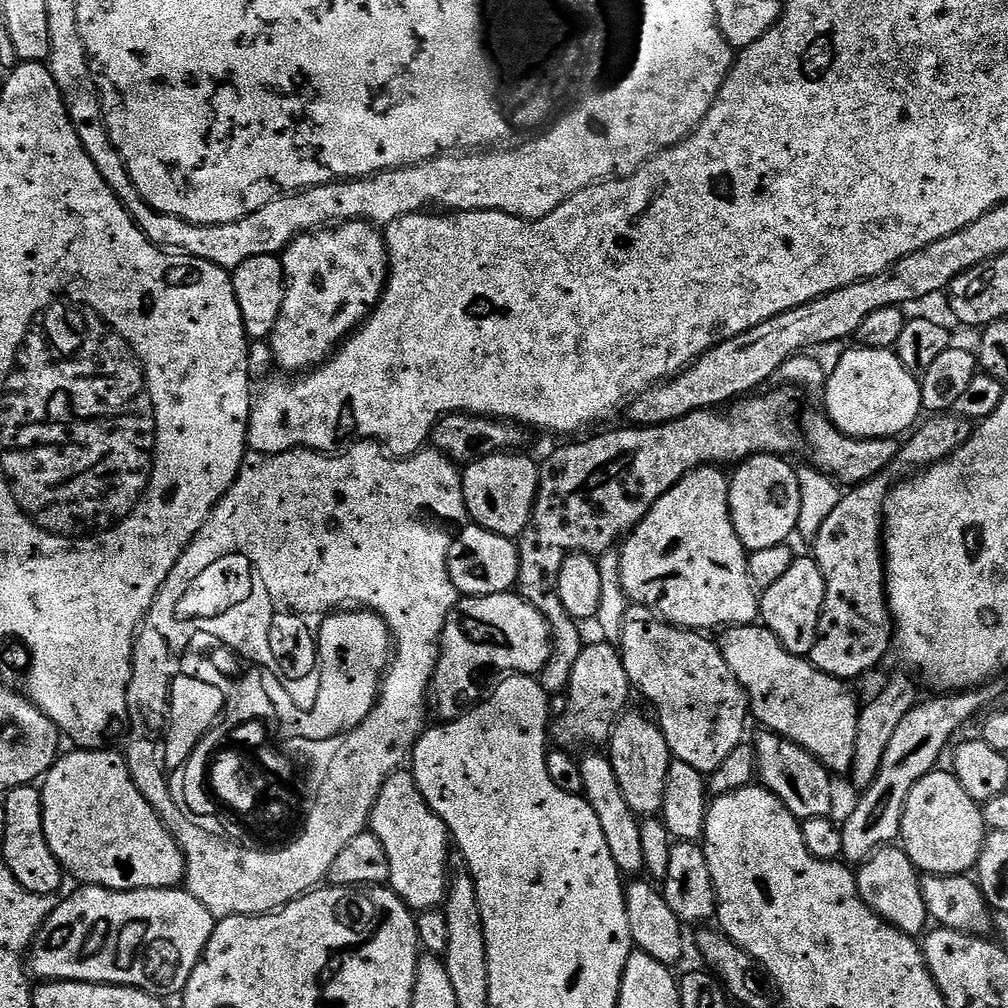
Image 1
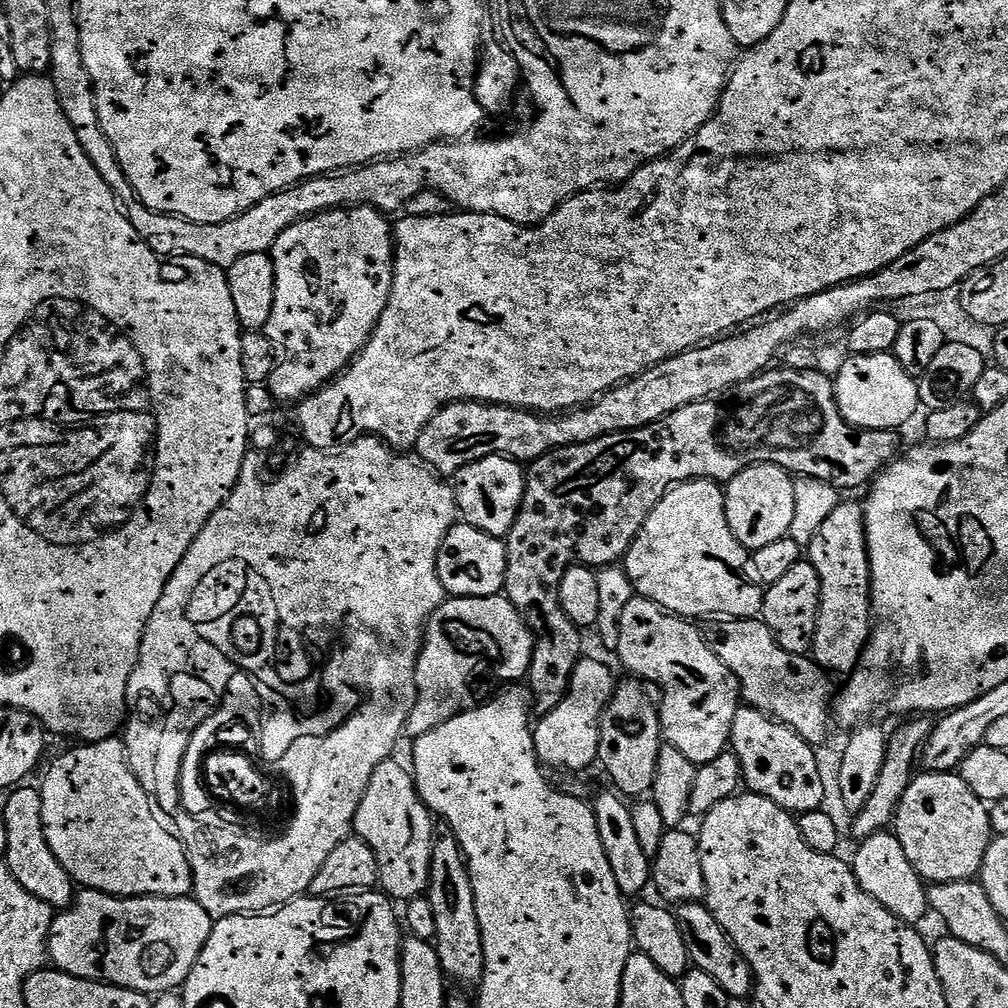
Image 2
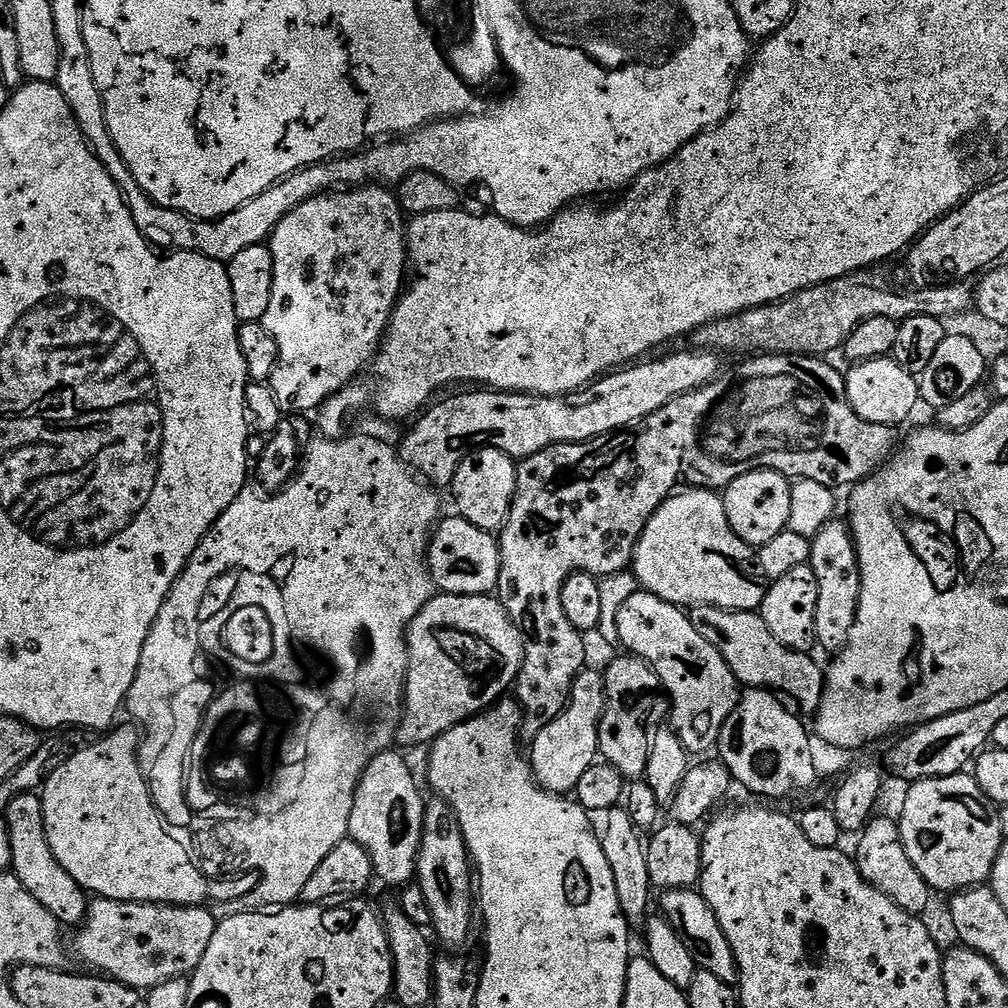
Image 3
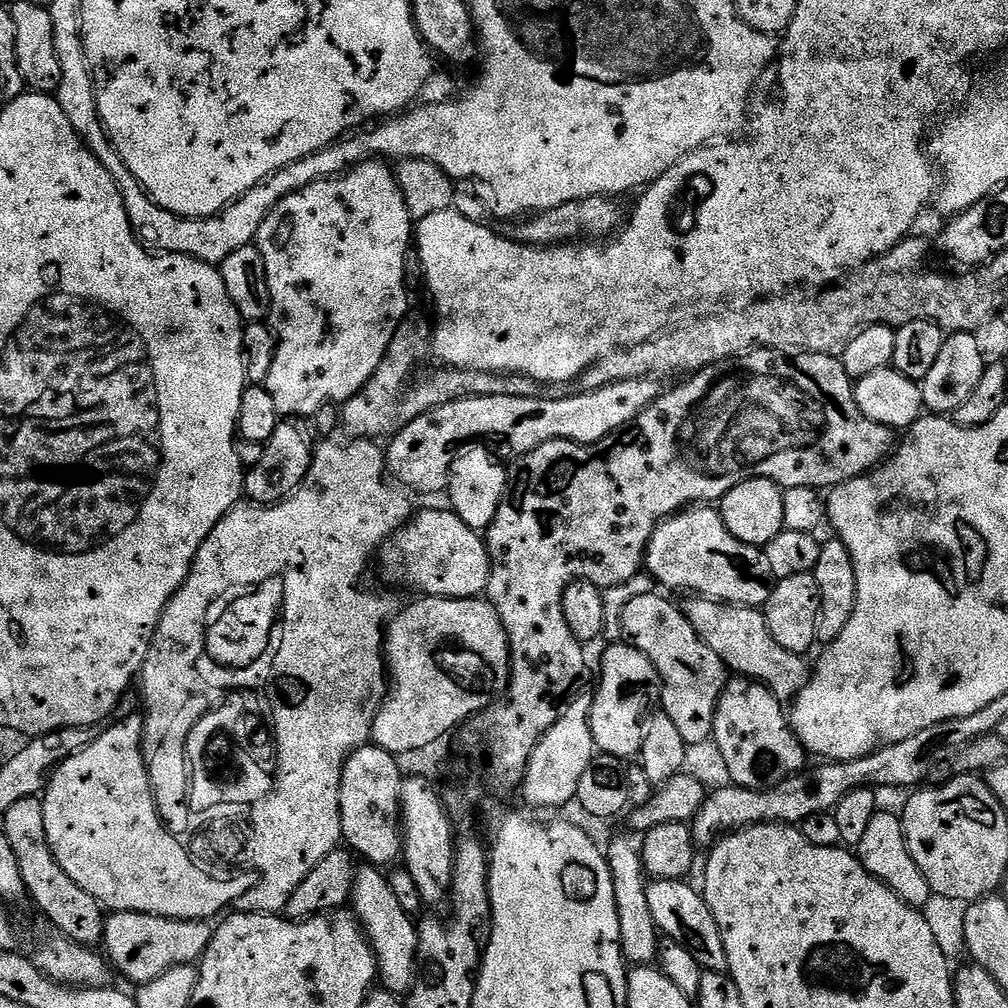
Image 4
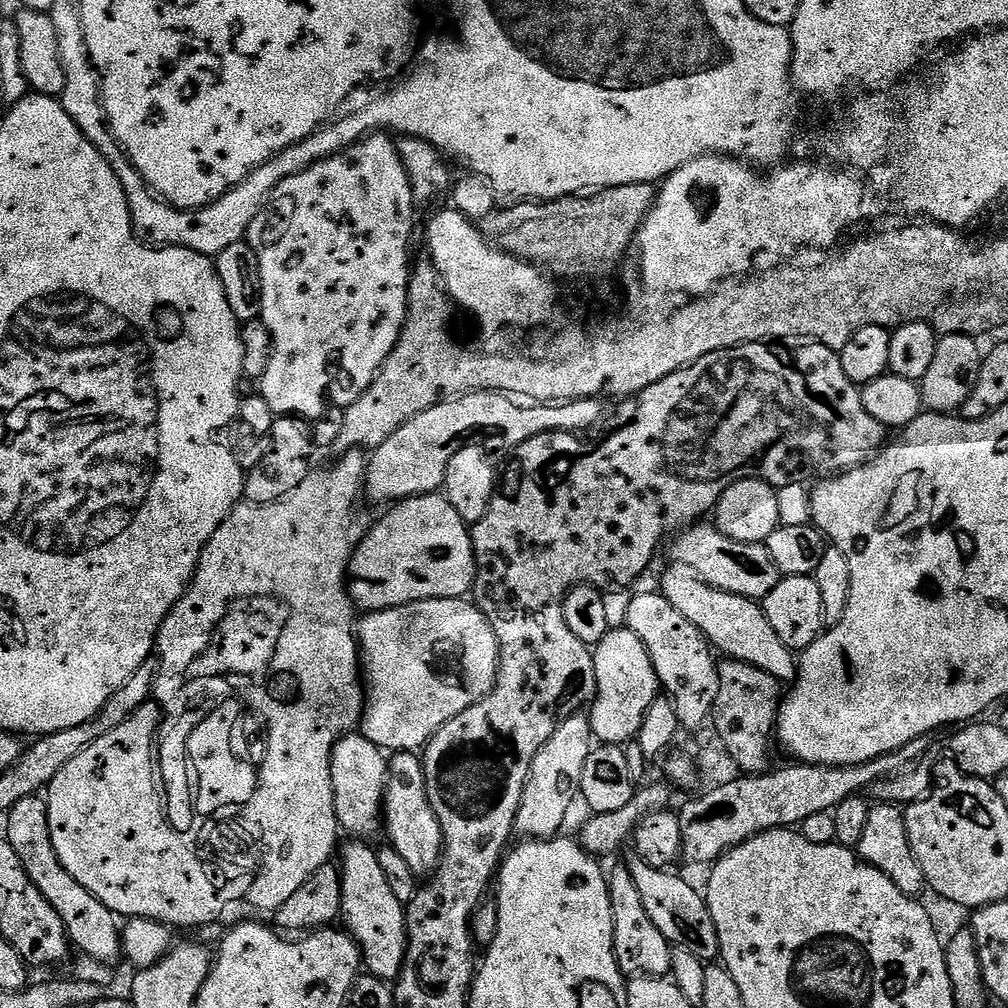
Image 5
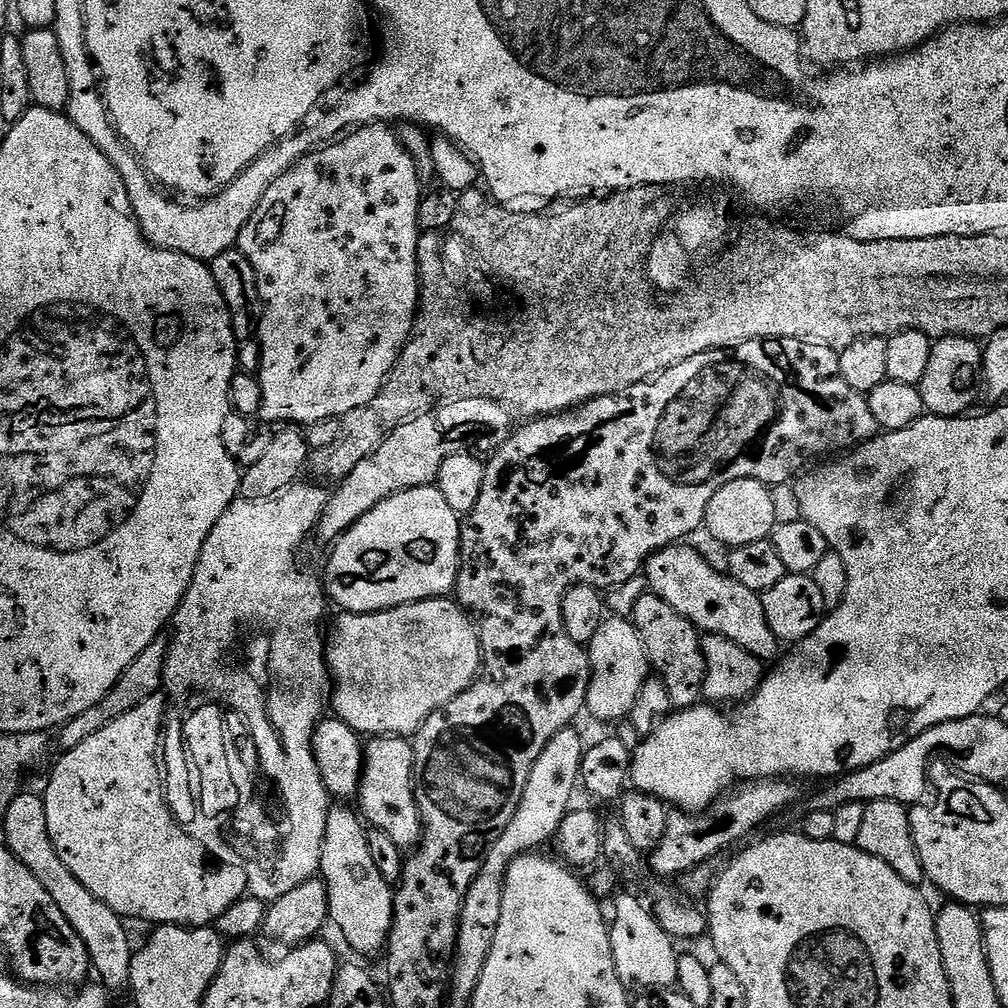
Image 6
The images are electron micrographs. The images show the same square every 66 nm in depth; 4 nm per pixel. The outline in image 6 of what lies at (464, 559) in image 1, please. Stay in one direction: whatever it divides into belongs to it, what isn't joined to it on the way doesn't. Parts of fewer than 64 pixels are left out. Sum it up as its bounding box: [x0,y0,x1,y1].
[322,488,461,614]

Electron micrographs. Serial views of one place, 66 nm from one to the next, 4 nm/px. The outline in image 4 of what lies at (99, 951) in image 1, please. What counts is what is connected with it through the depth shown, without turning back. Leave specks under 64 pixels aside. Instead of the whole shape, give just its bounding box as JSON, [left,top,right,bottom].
[102,912,213,984]

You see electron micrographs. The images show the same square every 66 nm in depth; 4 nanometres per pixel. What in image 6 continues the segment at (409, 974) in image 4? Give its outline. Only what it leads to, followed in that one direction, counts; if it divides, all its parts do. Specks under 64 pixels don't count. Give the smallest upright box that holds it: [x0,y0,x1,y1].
[318,806,396,956]

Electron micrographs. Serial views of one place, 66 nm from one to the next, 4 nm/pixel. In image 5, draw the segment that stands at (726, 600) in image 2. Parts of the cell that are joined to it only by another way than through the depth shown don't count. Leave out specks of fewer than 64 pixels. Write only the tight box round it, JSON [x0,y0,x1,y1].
[671,522,782,602]

